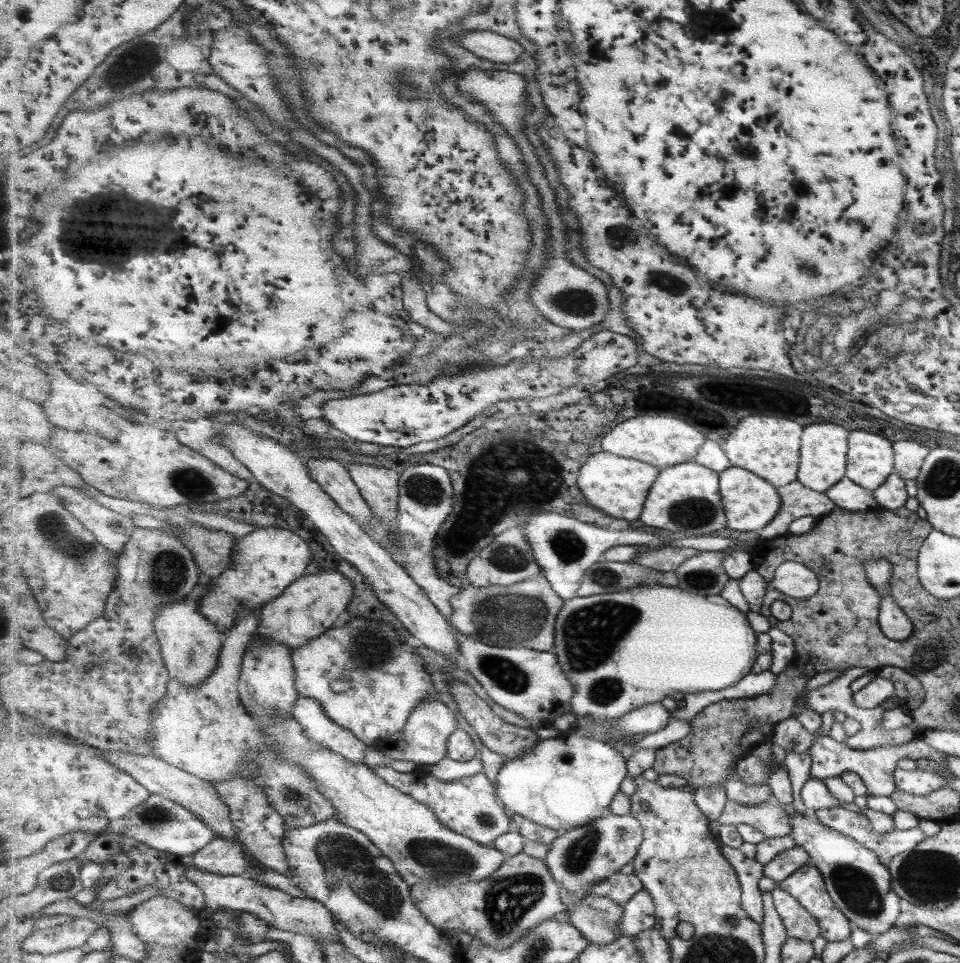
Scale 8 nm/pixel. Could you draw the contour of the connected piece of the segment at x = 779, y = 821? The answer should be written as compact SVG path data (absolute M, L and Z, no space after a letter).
M728 800L718 823L721 826L747 824L763 832L766 839L790 836L793 831L791 816L780 804L776 805L769 801L759 805L745 806Z

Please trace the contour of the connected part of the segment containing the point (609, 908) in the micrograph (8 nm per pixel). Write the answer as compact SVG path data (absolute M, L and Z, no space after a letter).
M589 894L571 907L570 921L593 945L609 945L623 935L624 905L598 894Z

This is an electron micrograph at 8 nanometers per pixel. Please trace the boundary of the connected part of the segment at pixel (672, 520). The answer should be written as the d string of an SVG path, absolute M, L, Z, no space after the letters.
M695 461L661 468L658 479L650 488L640 520L647 526L685 533L692 537L711 535L727 527L726 508L723 506L720 492L720 473L702 464L697 464Z

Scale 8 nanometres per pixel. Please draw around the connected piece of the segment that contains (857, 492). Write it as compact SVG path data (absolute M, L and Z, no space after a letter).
M848 478L839 480L824 493L836 507L850 511L867 511L878 508L872 497L872 491L857 486Z

